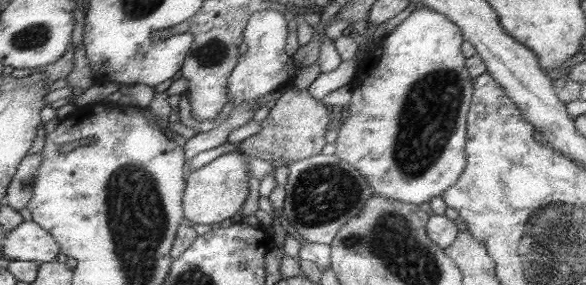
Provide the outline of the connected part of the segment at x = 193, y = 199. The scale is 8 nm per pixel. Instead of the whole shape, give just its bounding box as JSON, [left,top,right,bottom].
[183,151,250,225]

